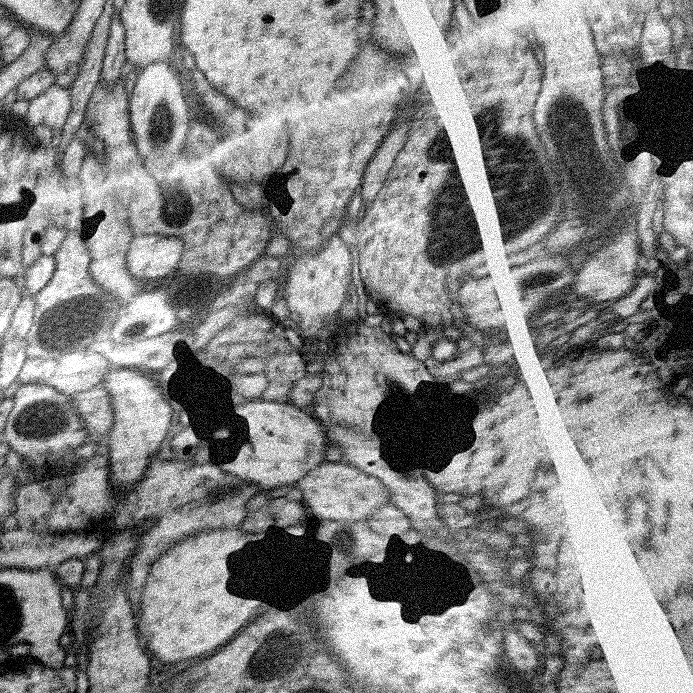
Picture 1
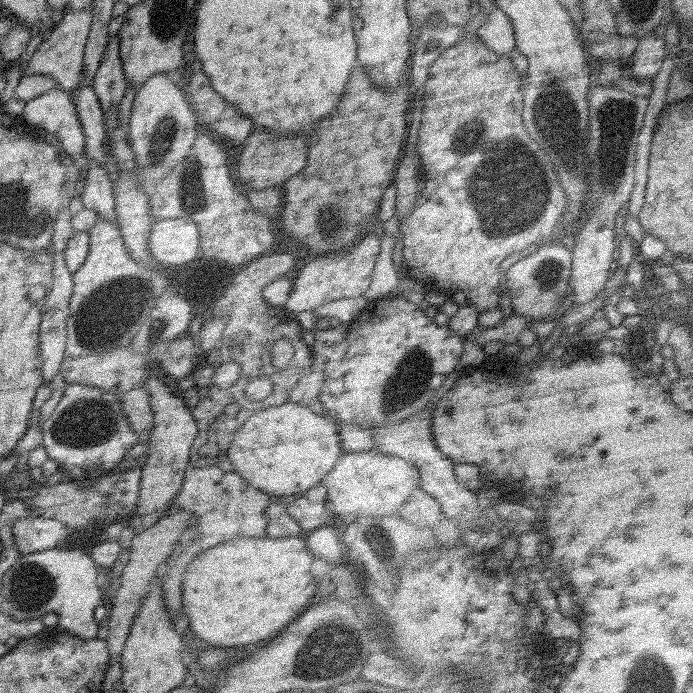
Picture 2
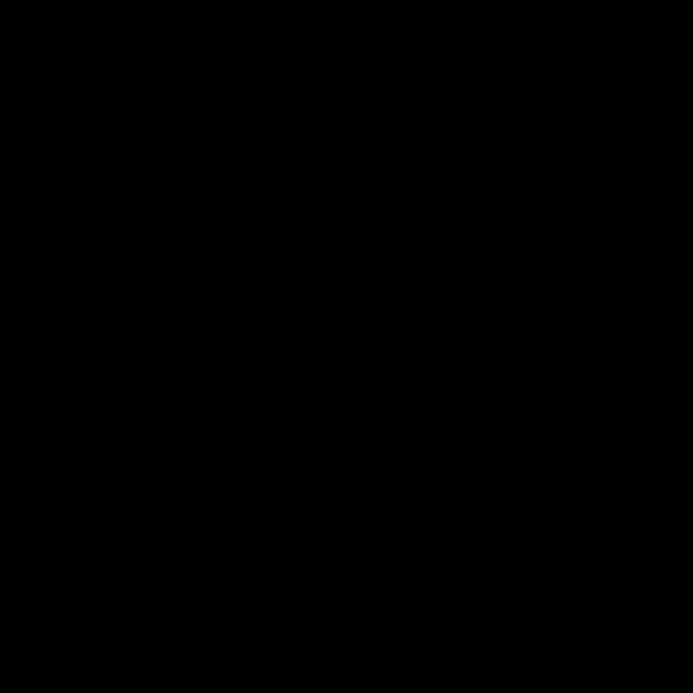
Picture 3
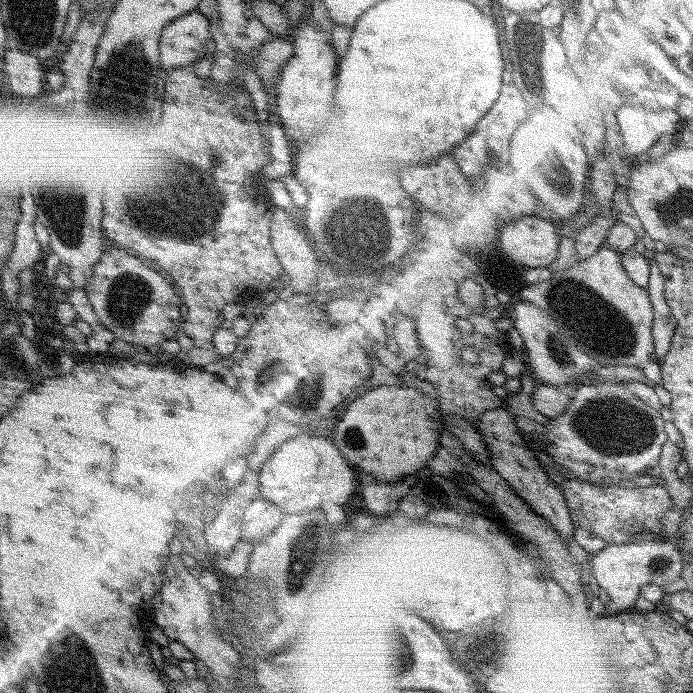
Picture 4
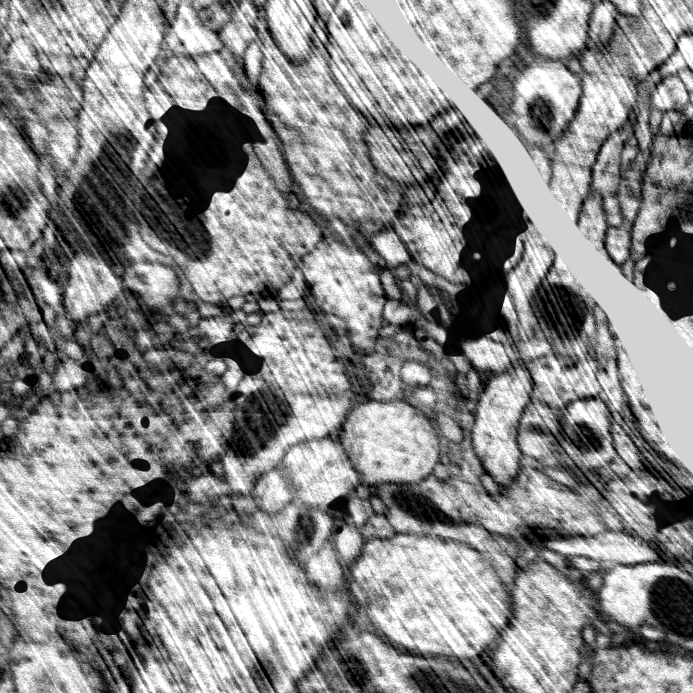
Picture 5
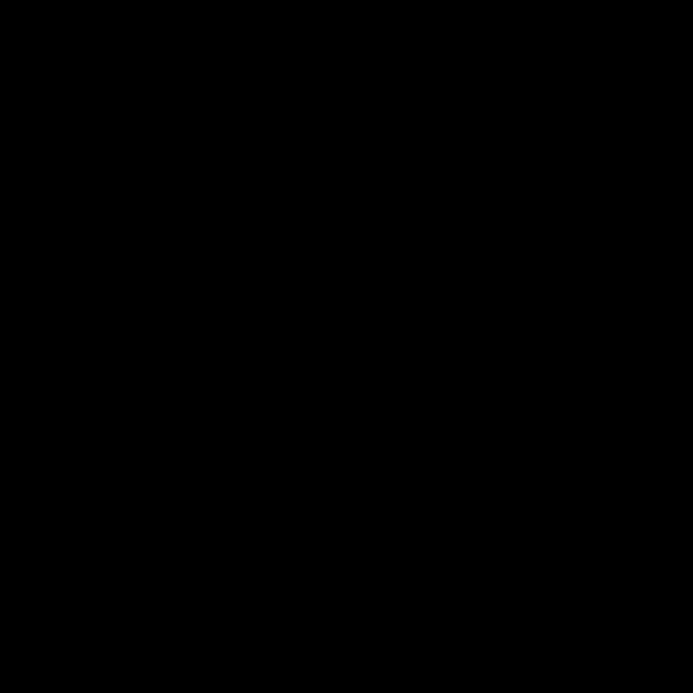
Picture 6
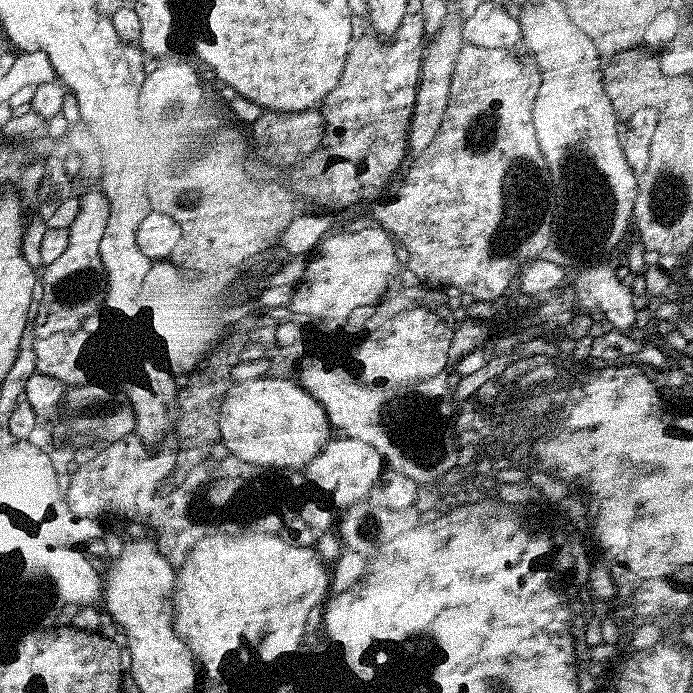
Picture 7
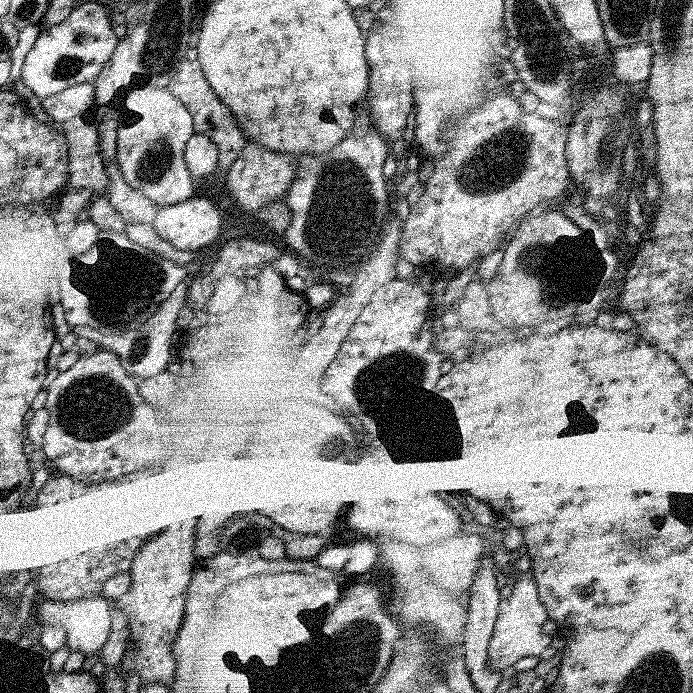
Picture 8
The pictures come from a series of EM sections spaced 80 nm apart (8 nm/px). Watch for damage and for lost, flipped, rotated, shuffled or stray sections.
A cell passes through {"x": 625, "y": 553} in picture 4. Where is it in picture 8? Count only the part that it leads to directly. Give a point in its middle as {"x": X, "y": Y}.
{"x": 87, "y": 623}

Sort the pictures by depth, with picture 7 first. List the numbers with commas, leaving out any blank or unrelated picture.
7, 5, 1, 2, 4, 8

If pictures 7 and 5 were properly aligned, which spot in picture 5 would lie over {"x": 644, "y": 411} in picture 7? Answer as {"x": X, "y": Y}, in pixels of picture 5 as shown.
{"x": 35, "y": 453}

